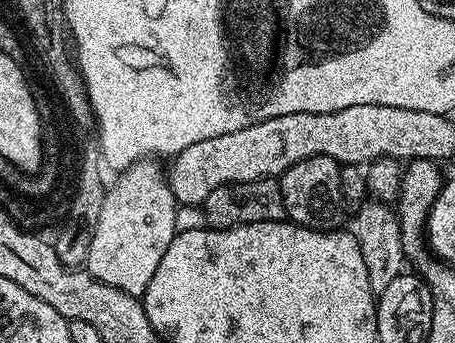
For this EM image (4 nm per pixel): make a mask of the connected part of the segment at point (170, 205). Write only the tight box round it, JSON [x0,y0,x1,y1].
[84,158,180,297]

